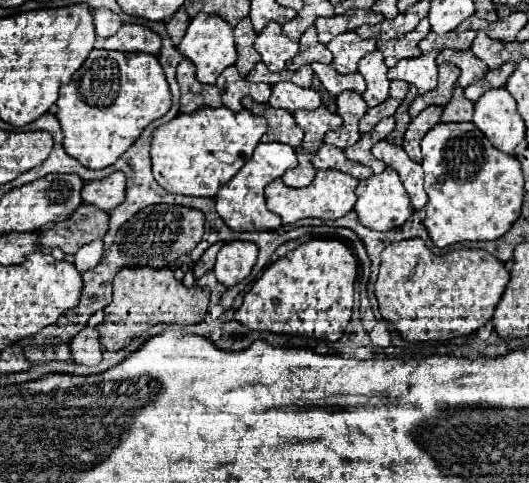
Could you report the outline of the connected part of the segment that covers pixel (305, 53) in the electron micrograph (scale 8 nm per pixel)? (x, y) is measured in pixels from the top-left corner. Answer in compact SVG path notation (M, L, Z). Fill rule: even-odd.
M310 26L302 38L300 38L300 52L288 60L286 68L288 70L298 70L304 64L312 64L312 62L322 62L322 64L332 64L332 54L330 50L318 42L316 38L316 26Z

